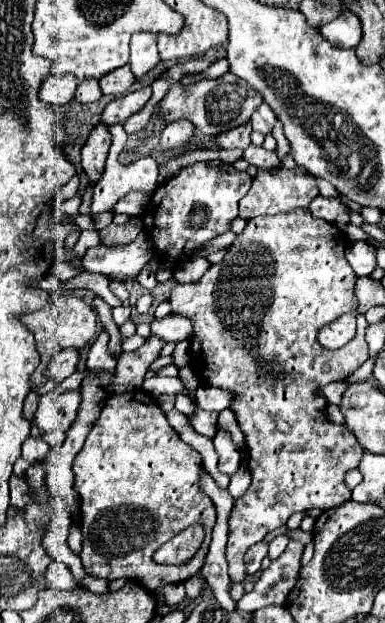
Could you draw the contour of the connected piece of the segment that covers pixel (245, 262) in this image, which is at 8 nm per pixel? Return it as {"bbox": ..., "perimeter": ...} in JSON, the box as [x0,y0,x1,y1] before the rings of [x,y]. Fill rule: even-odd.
{"bbox":[171,208,367,582],"perimeter":[[[297,208],[287,214],[259,216],[247,222],[245,230],[235,236],[227,248],[225,258],[211,266],[199,282],[177,284],[171,290],[171,306],[175,314],[183,314],[195,324],[195,338],[191,344],[193,360],[203,380],[211,386],[225,388],[235,394],[233,410],[239,426],[245,434],[249,448],[249,472],[251,486],[235,500],[229,516],[229,540],[227,562],[231,582],[243,582],[247,576],[243,556],[249,546],[261,542],[269,532],[283,526],[293,512],[305,512],[311,508],[337,508],[351,498],[351,490],[345,484],[345,474],[359,466],[363,448],[347,426],[331,424],[325,416],[327,402],[315,392],[329,382],[343,380],[353,374],[367,360],[365,342],[365,316],[357,316],[355,338],[339,348],[325,350],[317,342],[321,326],[337,320],[339,316],[357,310],[355,300],[355,272],[351,270],[343,254],[343,232],[325,220],[317,220],[309,210]]]}

